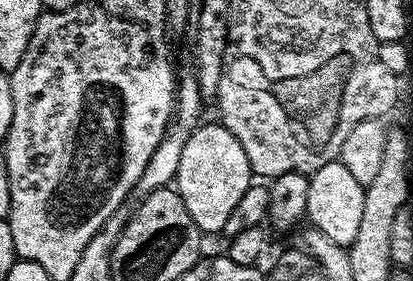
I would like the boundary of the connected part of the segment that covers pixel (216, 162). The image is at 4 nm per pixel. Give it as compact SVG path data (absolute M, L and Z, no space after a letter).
M205 121L187 137L187 145L183 145L175 189L179 197L183 197L183 205L187 205L187 213L191 213L191 221L195 221L199 230L221 233L227 225L227 217L231 217L231 209L235 209L235 204L243 193L247 193L254 179L243 145L239 145L237 138L220 122Z

